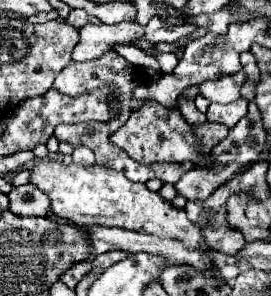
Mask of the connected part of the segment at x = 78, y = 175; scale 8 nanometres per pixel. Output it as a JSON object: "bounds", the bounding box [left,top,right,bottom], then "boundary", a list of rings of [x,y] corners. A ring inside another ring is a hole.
{"bounds":[31,162,213,252],"boundary":[[[41,162],[31,170],[31,182],[51,198],[53,212],[61,218],[69,218],[75,224],[85,226],[111,226],[135,232],[153,234],[159,238],[175,238],[191,250],[213,252],[203,240],[201,228],[193,224],[185,210],[175,208],[169,200],[163,200],[157,192],[151,192],[145,184],[131,182],[121,172],[103,166],[81,168],[75,164],[65,166],[63,162]]]}

